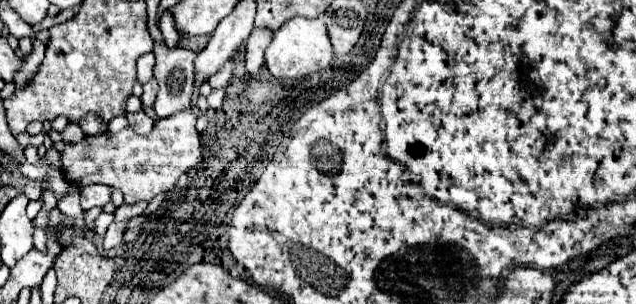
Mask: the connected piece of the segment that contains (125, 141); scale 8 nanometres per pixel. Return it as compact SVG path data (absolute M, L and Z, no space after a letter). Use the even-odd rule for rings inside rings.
M175 113L173 117L161 119L155 123L149 135L137 135L133 129L125 127L119 133L103 133L95 137L85 137L79 143L69 143L65 151L61 153L63 173L65 179L69 179L77 187L85 187L91 183L101 183L122 191L124 202L133 205L137 201L151 201L159 193L169 193L179 185L187 185L187 181L193 181L193 169L197 169L203 161L201 143L199 143L199 131L195 129L195 113Z

